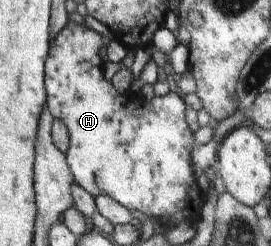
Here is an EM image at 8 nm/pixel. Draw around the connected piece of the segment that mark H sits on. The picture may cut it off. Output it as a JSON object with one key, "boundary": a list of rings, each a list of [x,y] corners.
{"boundary":[[[69,20],[67,26],[50,40],[50,51],[45,62],[46,105],[51,116],[64,122],[69,132],[66,161],[74,182],[91,196],[109,195],[125,208],[157,219],[164,227],[198,220],[206,194],[199,190],[198,178],[193,171],[191,151],[195,140],[185,121],[185,101],[172,91],[161,97],[153,97],[152,100],[146,100],[131,91],[119,94],[111,81],[106,79],[101,66],[89,62],[87,56],[93,54],[87,50],[93,50],[93,44],[105,44],[105,38],[103,40],[101,34],[87,25]]]}

